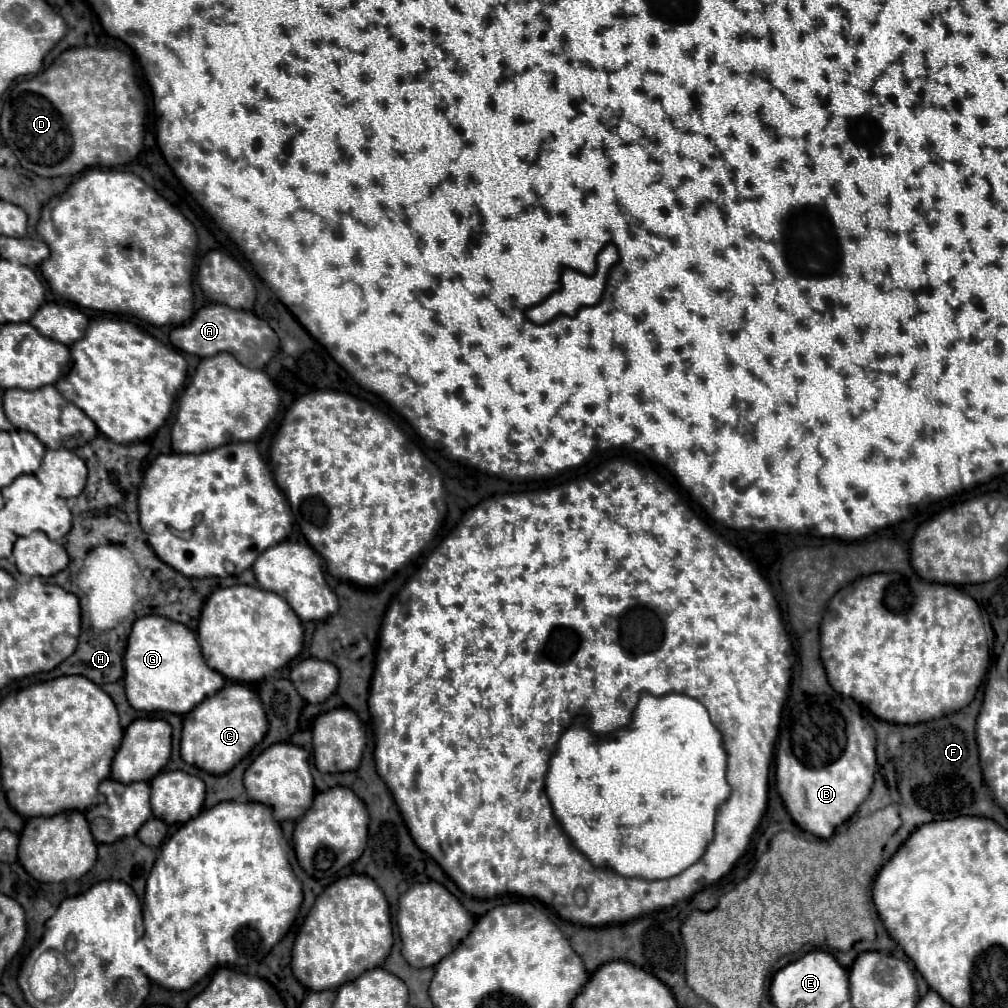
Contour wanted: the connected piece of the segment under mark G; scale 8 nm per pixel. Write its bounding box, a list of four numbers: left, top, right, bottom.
[124,617,224,715]

